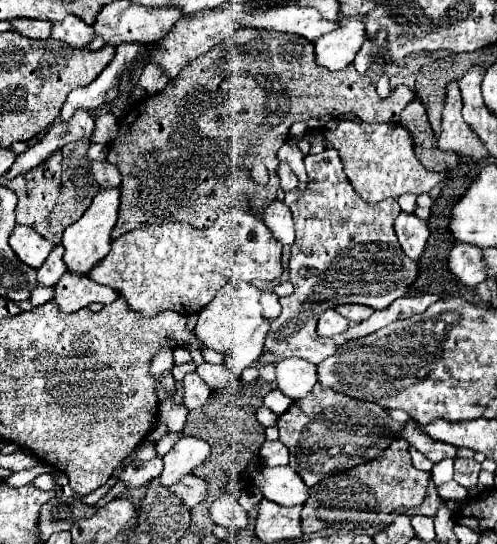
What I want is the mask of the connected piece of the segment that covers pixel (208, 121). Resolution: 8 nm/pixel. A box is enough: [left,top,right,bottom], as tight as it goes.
[108,30,416,240]

